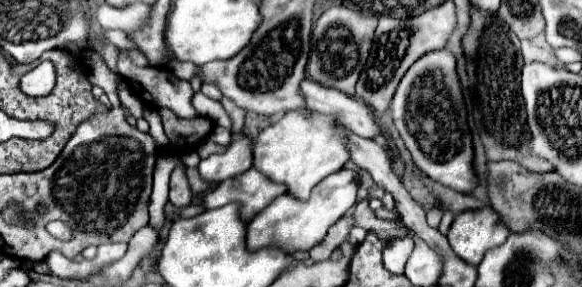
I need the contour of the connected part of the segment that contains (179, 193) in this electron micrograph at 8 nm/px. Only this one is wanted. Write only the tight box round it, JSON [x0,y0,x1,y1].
[170,166,192,208]

